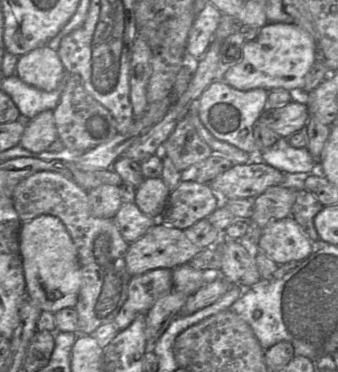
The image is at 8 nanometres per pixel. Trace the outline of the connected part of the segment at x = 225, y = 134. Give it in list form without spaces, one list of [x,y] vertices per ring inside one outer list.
[[[214,81],[199,98],[198,115],[202,124],[216,139],[247,152],[252,163],[263,163],[261,150],[254,139],[253,127],[268,106],[268,95],[269,91],[263,88],[240,91],[224,81]]]

